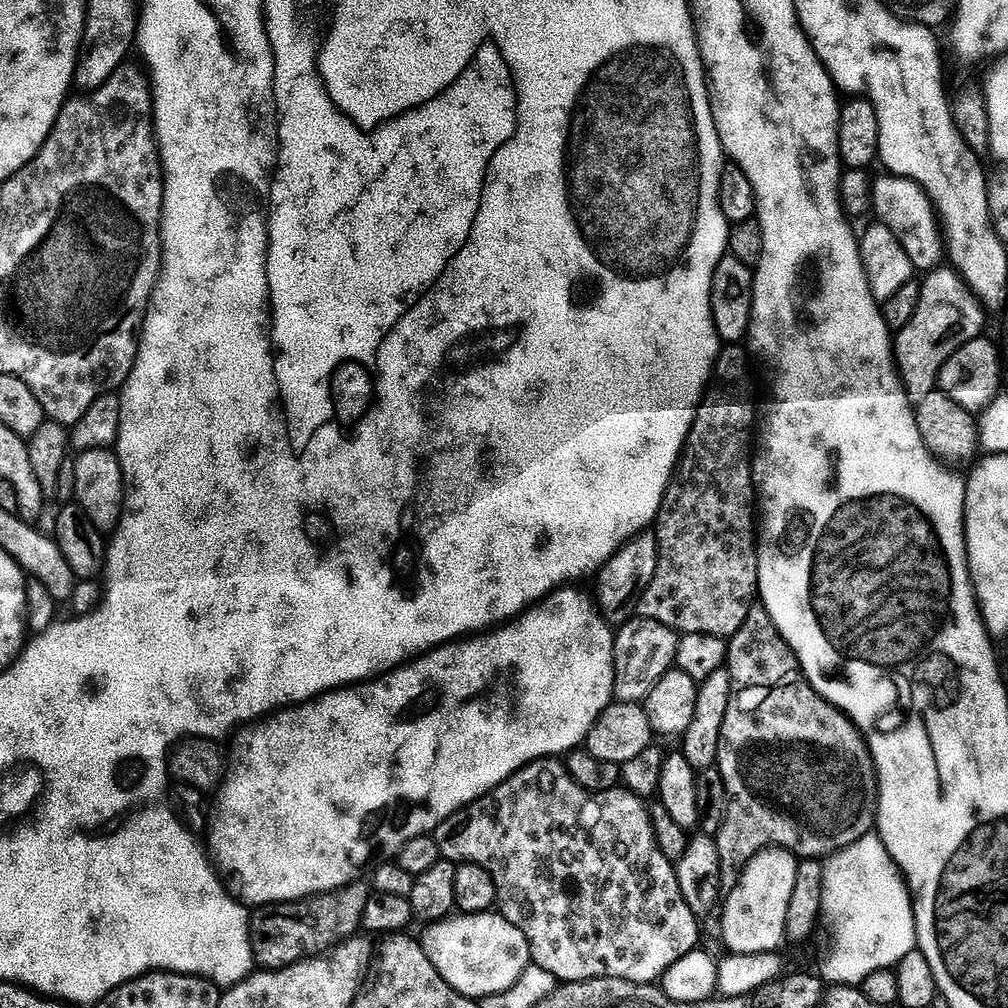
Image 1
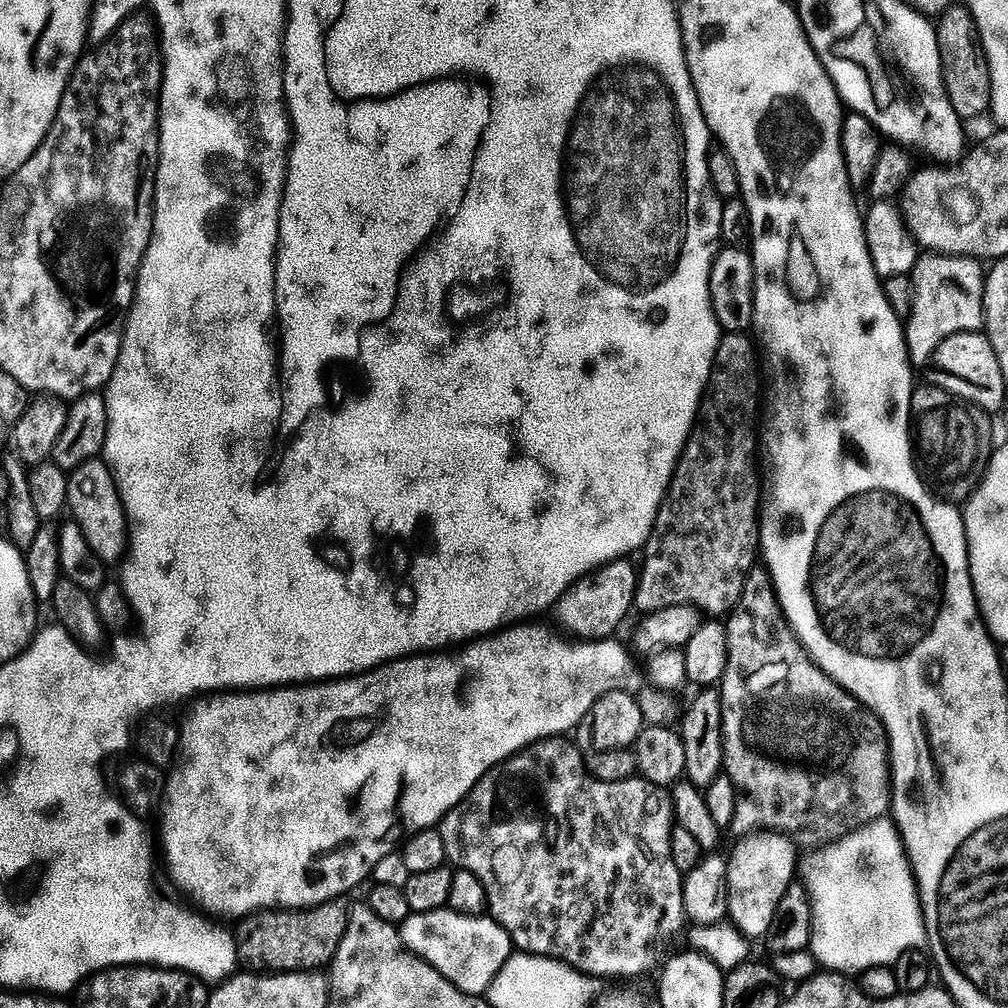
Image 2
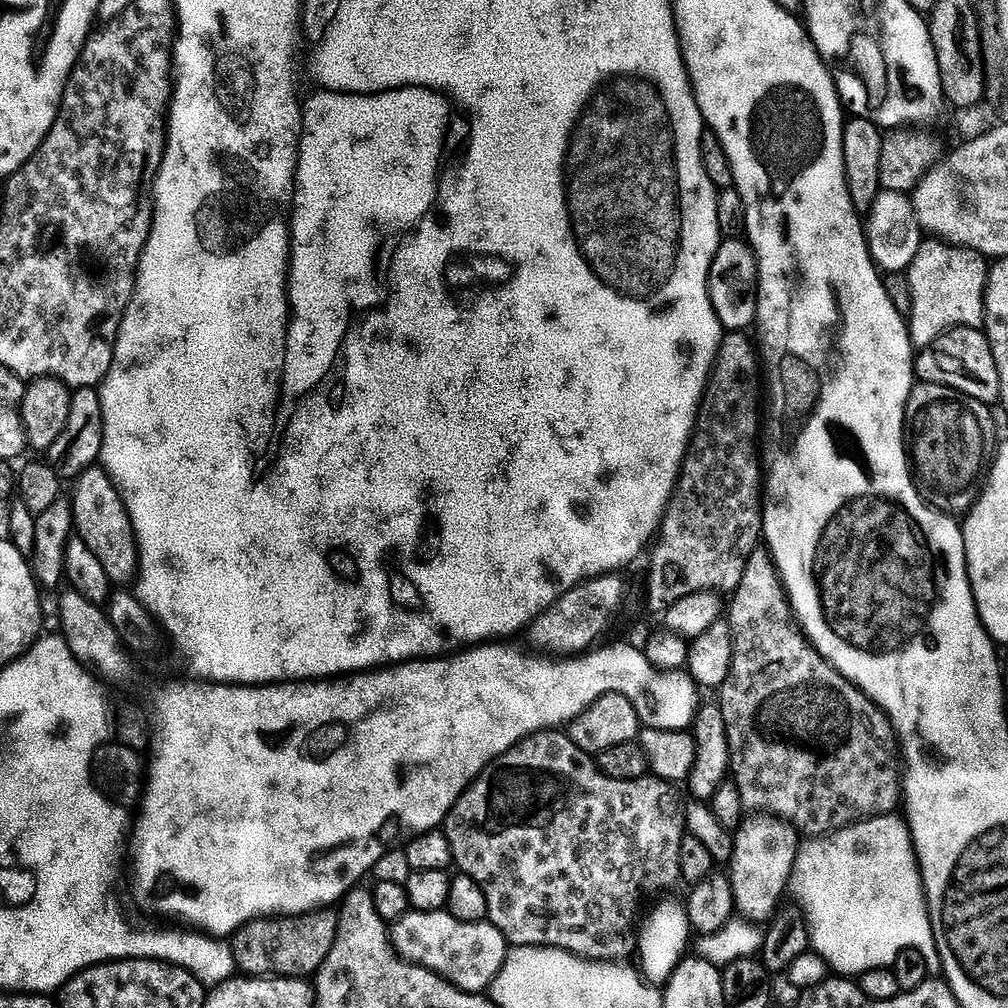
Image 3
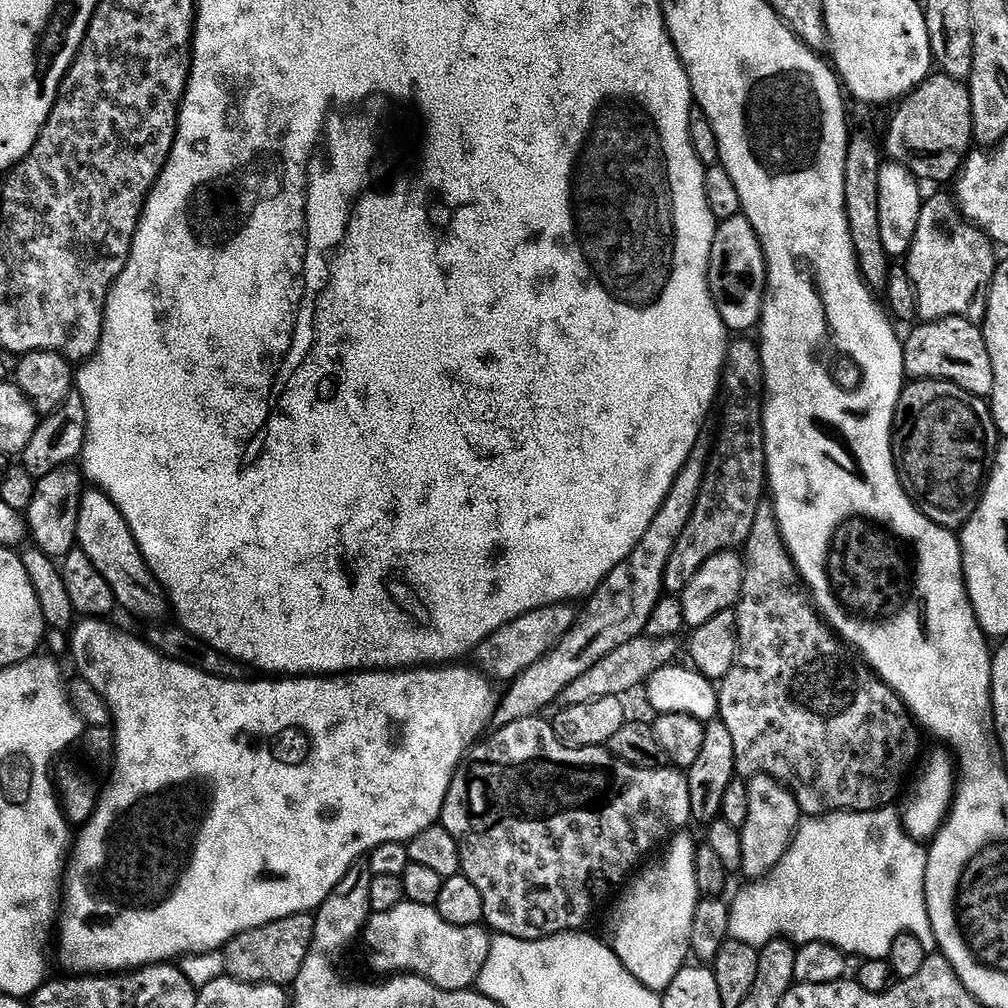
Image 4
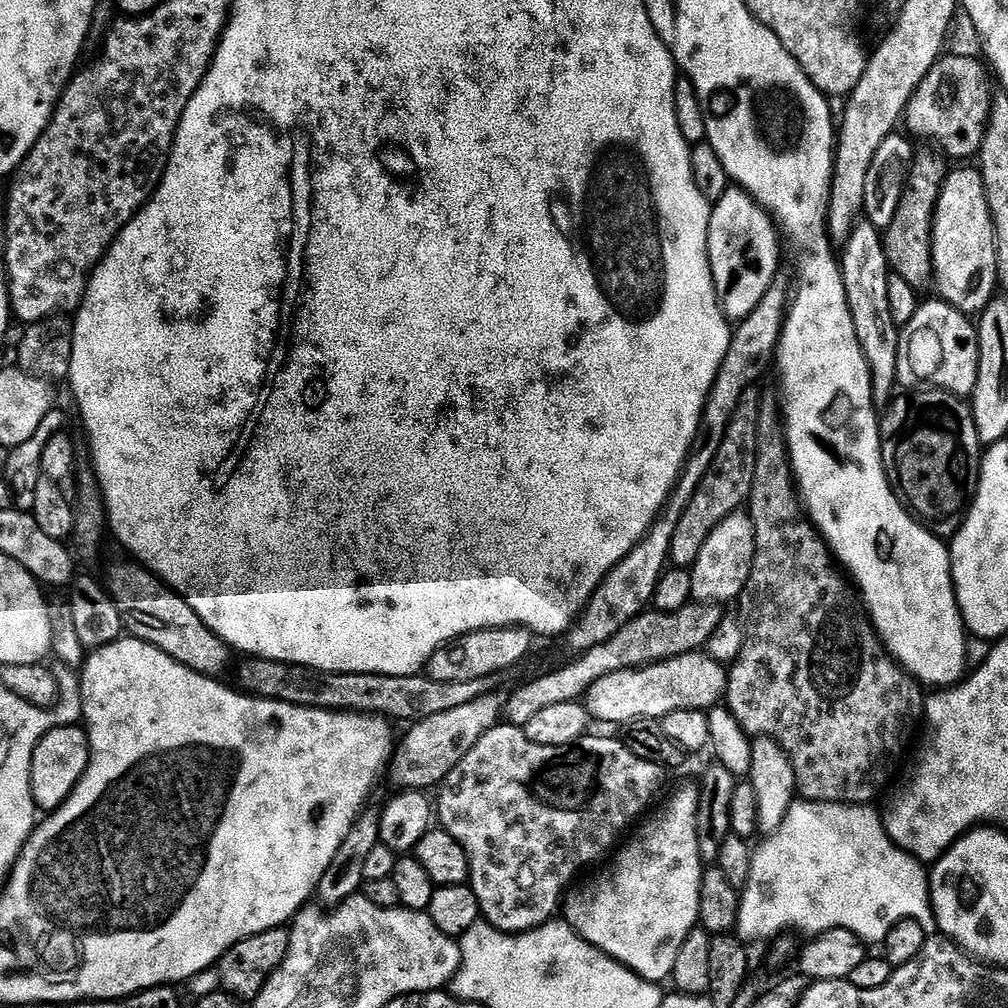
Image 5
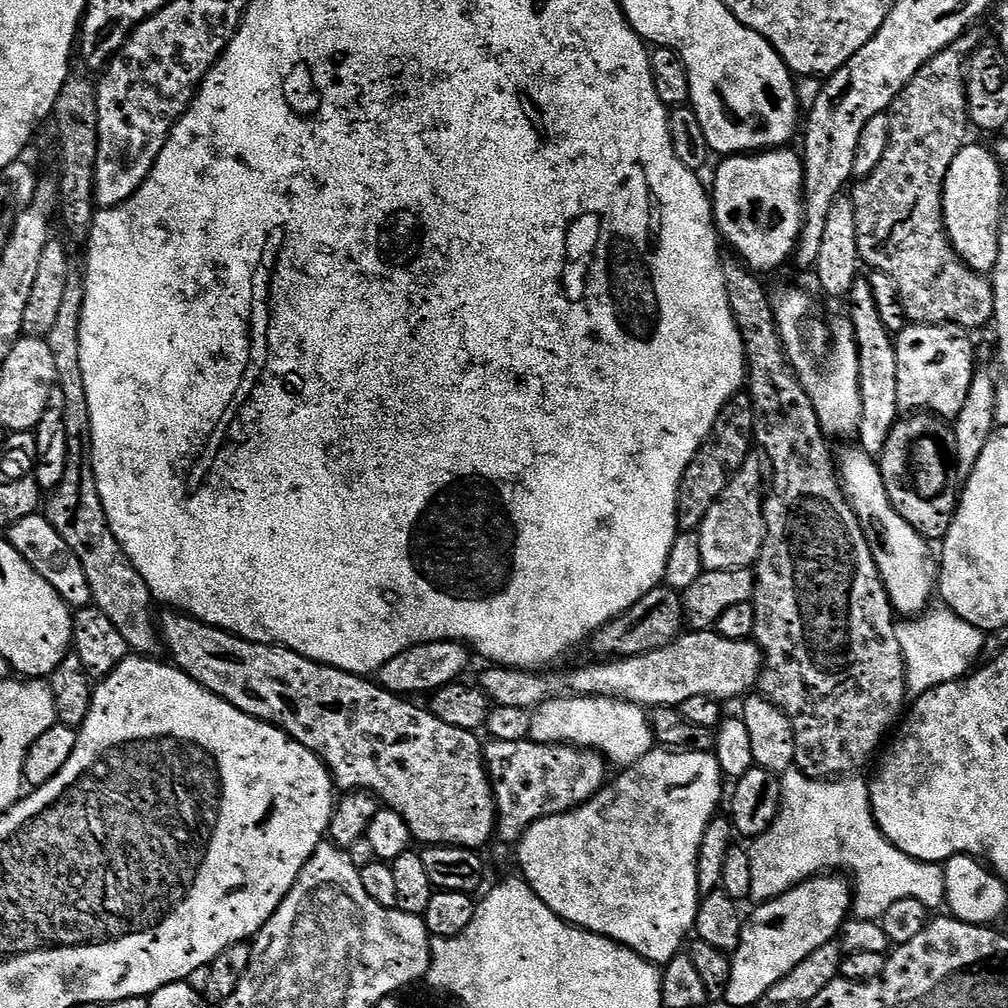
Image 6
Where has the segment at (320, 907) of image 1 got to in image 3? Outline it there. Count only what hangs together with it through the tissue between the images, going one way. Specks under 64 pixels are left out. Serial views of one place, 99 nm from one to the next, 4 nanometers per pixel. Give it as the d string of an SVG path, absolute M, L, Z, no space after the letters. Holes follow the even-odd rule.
M332 910L302 912L299 916L278 916L263 920L252 920L244 924L230 937L232 957L237 969L248 978L308 978L326 962L326 954L336 941L337 913Z

